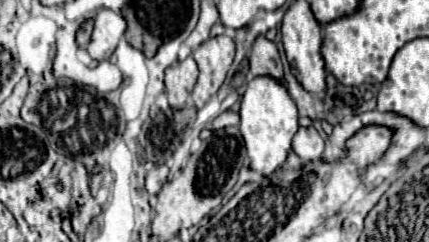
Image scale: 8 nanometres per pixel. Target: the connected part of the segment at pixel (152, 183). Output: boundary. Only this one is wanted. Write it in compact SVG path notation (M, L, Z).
M154 166L148 176L146 176L146 190L150 196L156 196L160 192L160 188L164 186L164 182L168 180L168 166Z

